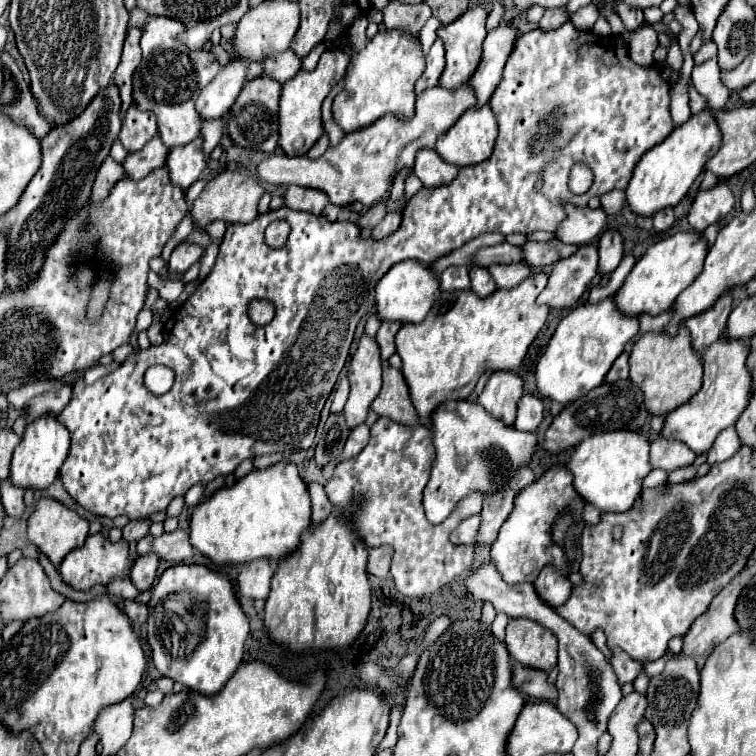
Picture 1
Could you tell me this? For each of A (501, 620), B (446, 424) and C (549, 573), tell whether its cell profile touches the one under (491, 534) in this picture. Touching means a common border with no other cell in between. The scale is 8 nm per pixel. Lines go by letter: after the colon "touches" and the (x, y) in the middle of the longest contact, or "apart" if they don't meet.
A: apart
B: touches (496, 491)
C: apart

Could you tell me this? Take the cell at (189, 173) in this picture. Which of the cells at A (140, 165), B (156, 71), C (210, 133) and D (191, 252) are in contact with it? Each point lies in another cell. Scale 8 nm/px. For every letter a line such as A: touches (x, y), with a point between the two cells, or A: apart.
A: touches (166, 157)
B: touches (185, 143)
C: touches (203, 150)
D: apart

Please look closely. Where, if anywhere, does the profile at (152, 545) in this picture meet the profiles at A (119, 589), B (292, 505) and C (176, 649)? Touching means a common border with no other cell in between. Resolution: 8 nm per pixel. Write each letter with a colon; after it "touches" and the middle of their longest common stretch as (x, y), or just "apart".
A: apart
B: touches (189, 540)
C: touches (182, 562)

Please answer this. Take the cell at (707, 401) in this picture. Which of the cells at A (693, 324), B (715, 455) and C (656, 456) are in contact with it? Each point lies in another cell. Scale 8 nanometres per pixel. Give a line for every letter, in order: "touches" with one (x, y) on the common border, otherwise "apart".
A: touches (710, 345)
B: touches (718, 435)
C: touches (679, 441)

